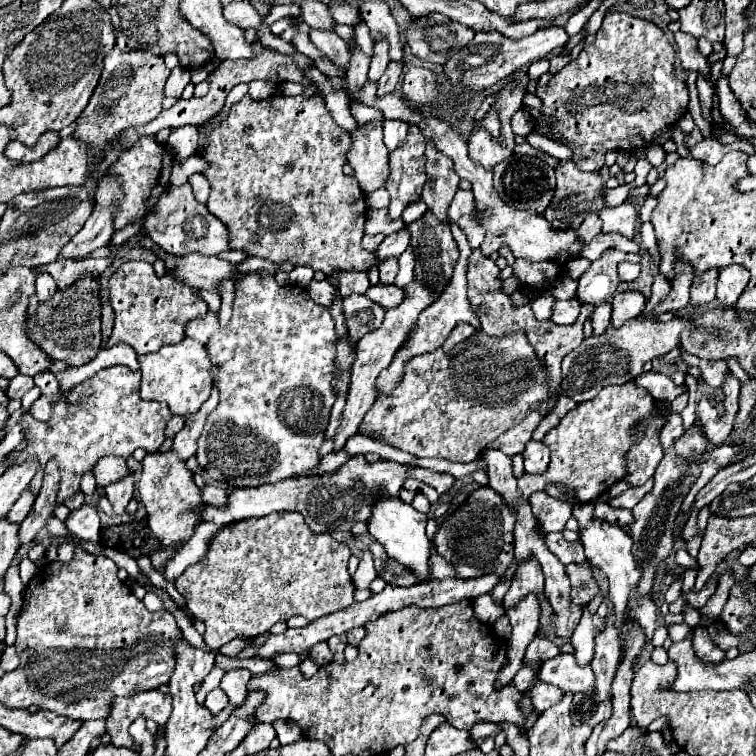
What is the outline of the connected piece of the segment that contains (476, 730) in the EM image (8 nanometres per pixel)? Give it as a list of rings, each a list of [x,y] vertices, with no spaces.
[[[478,723],[478,725],[474,725],[474,727],[470,729],[470,737],[478,743],[478,741],[494,735],[496,727],[498,727],[498,725],[494,725],[494,723]]]

